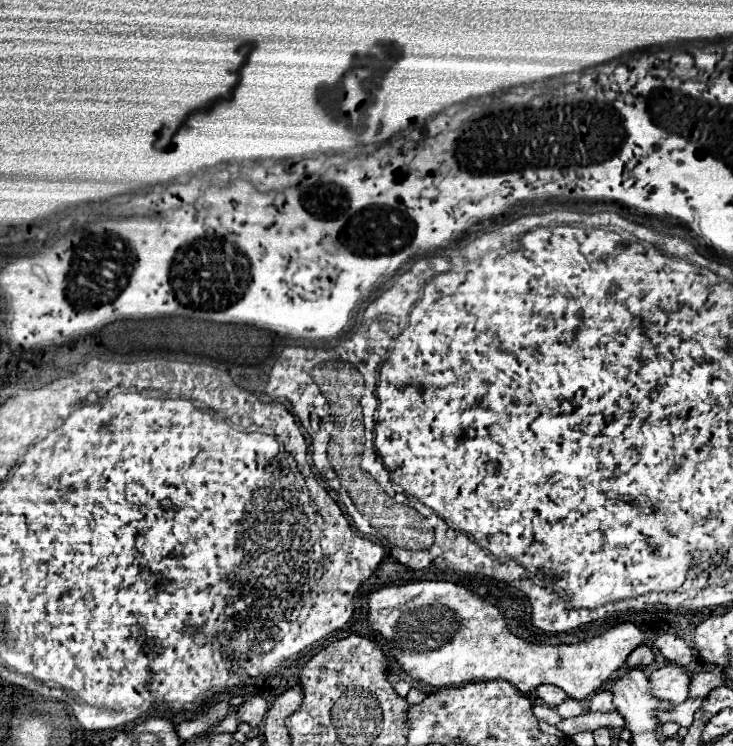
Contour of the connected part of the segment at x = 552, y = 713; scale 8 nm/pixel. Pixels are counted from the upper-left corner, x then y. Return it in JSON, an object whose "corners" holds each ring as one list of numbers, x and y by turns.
{"corners":[[534,705,534,715,538,721,546,721,548,725,556,725,562,717,556,713,556,709,548,705]]}

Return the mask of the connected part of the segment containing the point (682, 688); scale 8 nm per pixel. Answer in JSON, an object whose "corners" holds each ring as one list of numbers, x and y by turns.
{"corners":[[674,663,664,665,650,673,652,683,652,697,660,701,672,701,672,703,684,703,688,697,688,685,690,685,690,671,682,669]]}

